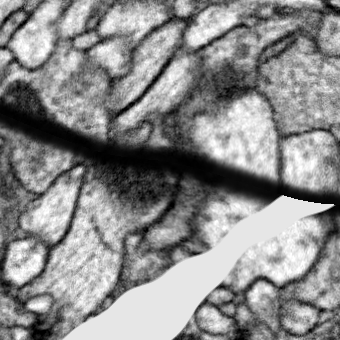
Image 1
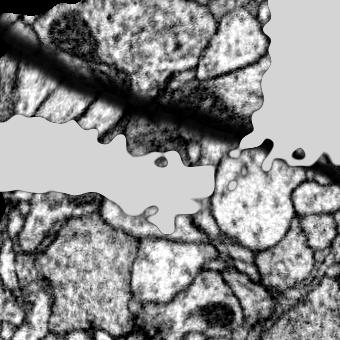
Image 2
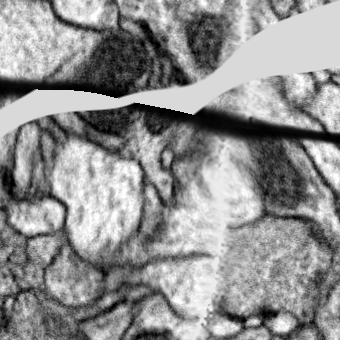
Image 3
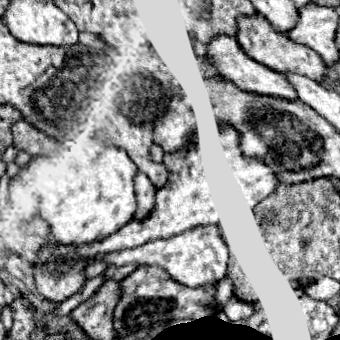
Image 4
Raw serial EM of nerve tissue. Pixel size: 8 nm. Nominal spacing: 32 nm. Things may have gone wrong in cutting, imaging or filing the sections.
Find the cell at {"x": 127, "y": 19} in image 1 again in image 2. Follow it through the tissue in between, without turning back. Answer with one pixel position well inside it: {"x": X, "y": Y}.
{"x": 34, "y": 77}

